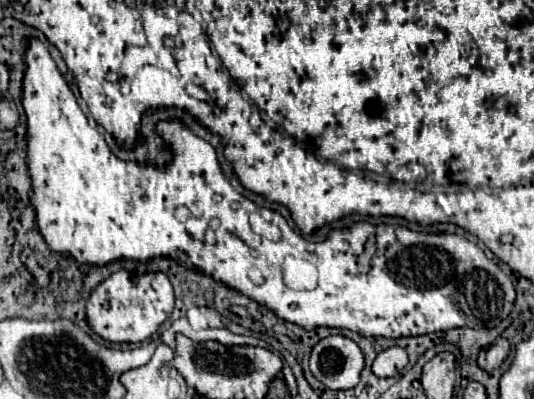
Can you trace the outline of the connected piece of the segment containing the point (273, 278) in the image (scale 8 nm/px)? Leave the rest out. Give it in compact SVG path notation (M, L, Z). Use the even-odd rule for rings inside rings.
M33 38L29 42L25 60L27 60L27 72L25 72L25 78L23 78L23 108L25 108L25 114L27 114L27 164L29 164L29 174L31 174L31 180L33 180L33 204L35 204L35 210L37 210L37 224L39 224L39 230L41 230L41 234L47 240L51 250L61 252L61 254L69 254L81 264L95 264L95 266L103 266L103 264L115 262L119 258L147 262L153 256L171 256L173 260L181 262L183 266L199 268L203 274L213 276L219 282L225 282L227 286L235 288L237 292L245 294L247 298L267 306L279 318L283 318L287 322L293 322L293 324L299 324L305 330L313 330L317 326L329 326L329 328L347 328L347 330L353 330L353 332L357 332L361 336L401 338L401 336L421 336L421 334L429 334L429 332L439 332L439 330L449 330L449 328L463 328L463 326L469 326L469 328L495 328L501 320L505 320L511 314L517 294L515 294L515 288L513 288L513 282L509 280L509 276L493 260L489 260L485 256L485 252L477 244L473 244L467 238L461 238L457 234L423 234L423 232L413 232L413 230L403 228L403 226L387 226L387 224L379 224L379 226L371 228L371 224L359 222L349 230L331 230L329 238L325 242L311 242L311 240L305 240L303 236L295 234L293 228L287 224L287 220L283 216L275 214L275 212L269 212L269 214L271 214L271 222L275 222L275 226L281 230L281 238L277 242L273 242L273 240L267 240L267 238L255 234L251 230L249 222L247 222L247 216L249 216L249 212L255 210L255 204L251 200L243 198L241 194L237 194L233 190L233 186L225 180L225 176L223 176L223 172L219 168L219 162L217 162L217 154L215 154L215 150L213 150L213 146L209 142L195 136L187 126L183 126L177 120L159 122L157 132L161 134L161 138L165 142L169 142L169 146L173 150L173 162L167 166L167 170L147 168L147 166L141 166L137 162L123 162L123 160L119 160L119 158L115 158L111 154L111 150L105 144L105 138L101 134L97 134L97 130L87 124L85 114L81 112L73 92L69 90L65 78L57 70L57 66L55 66L49 50L45 48L45 44ZM179 206L189 208L187 220L177 220L175 210ZM287 254L303 256L305 260L309 260L309 262L313 262L317 266L319 284L317 284L317 288L313 292L295 292L295 290L291 290L291 288L287 288L283 284L283 280L281 280L281 262L283 262L283 258Z

